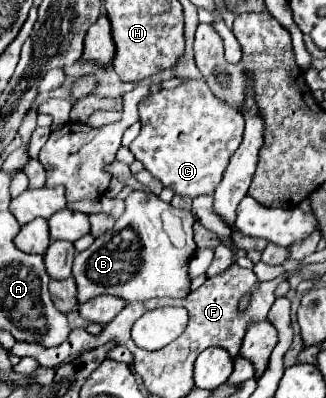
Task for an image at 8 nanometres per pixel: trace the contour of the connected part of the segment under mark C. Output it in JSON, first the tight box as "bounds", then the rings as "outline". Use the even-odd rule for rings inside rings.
{"bounds":[129,79,245,199],"outline":[[[203,79],[189,81],[177,89],[161,89],[159,93],[151,93],[145,101],[141,101],[139,117],[141,117],[139,119],[141,133],[129,145],[129,149],[133,151],[135,159],[139,159],[153,177],[157,177],[165,187],[173,189],[181,197],[193,199],[199,195],[211,195],[221,181],[225,165],[229,165],[231,153],[237,151],[243,139],[245,123],[241,111],[221,101],[219,97],[213,97],[213,91]]]}

